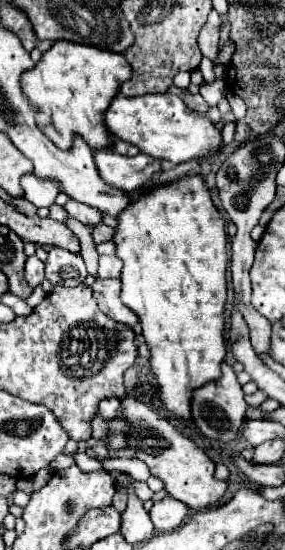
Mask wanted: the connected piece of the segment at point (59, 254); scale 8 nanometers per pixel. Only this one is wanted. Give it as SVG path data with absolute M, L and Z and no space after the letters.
M50 248L46 260L46 278L54 286L78 286L88 276L82 256L64 248Z

